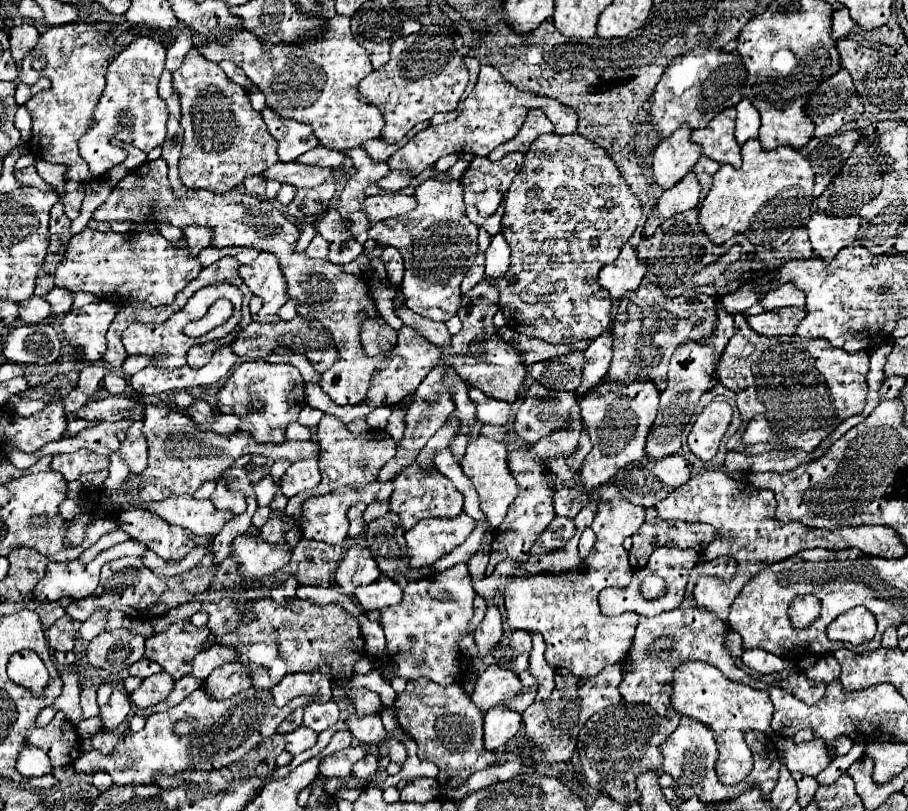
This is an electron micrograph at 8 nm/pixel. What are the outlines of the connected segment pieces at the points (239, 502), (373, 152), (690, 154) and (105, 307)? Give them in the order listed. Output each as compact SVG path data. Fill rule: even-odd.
M221 479L217 481L217 489L215 489L215 493L211 495L211 501L213 501L213 505L215 505L217 509L227 509L227 511L233 511L235 515L243 513L245 507L247 507L243 493L239 493L239 491L229 491L229 489L225 487L225 483L221 483Z
M375 139L375 141L367 141L365 145L361 145L363 149L365 149L365 153L373 159L373 161L389 161L389 157L397 151L397 149L401 149L403 145L407 145L407 141L409 139L401 139L399 143L393 143L393 145L389 145L389 143L383 143L381 139Z
M679 127L669 139L665 139L653 157L653 181L661 189L677 185L701 157L701 147L689 141L691 131Z
M97 301L91 305L85 305L81 309L71 309L61 319L63 337L69 343L77 343L81 347L79 357L85 361L97 361L107 349L105 333L113 321L113 315L117 315L115 303Z

